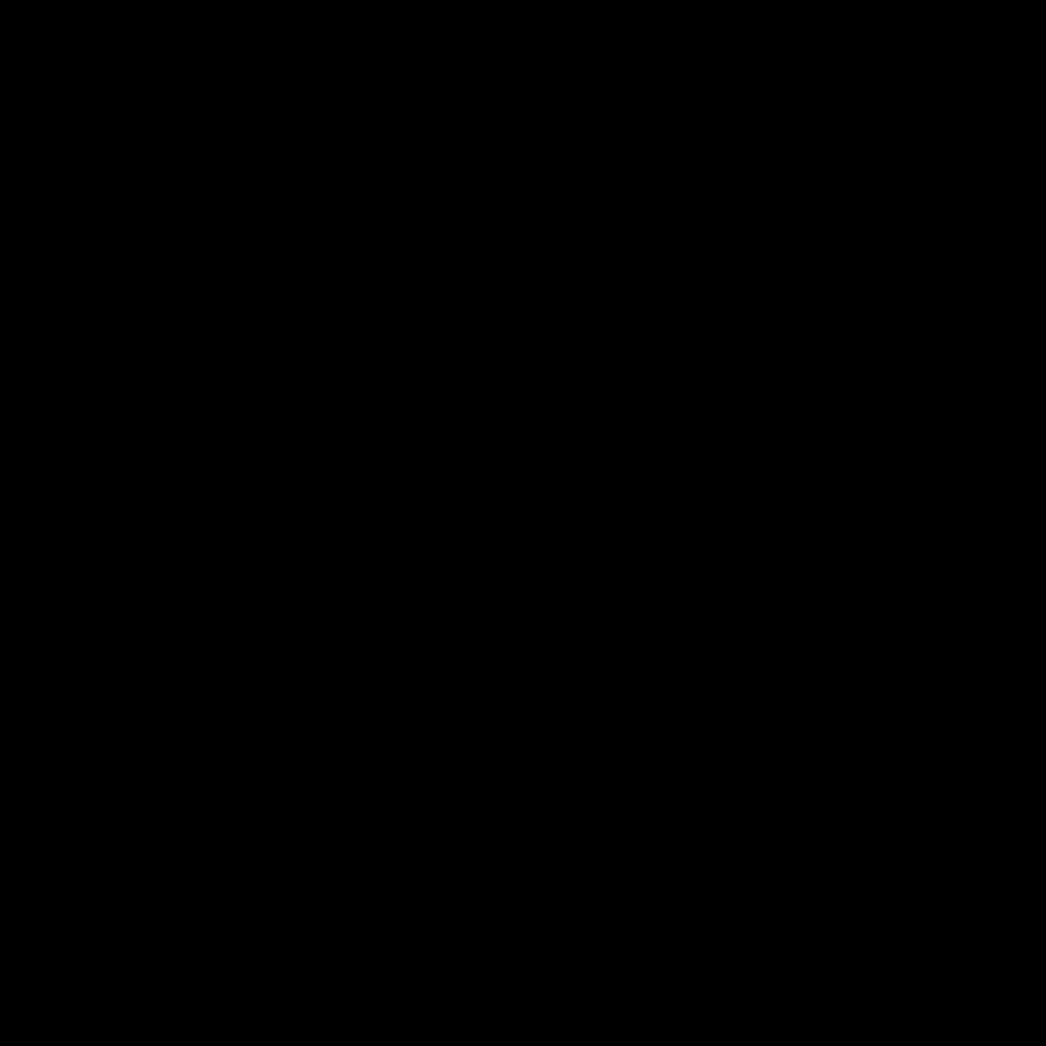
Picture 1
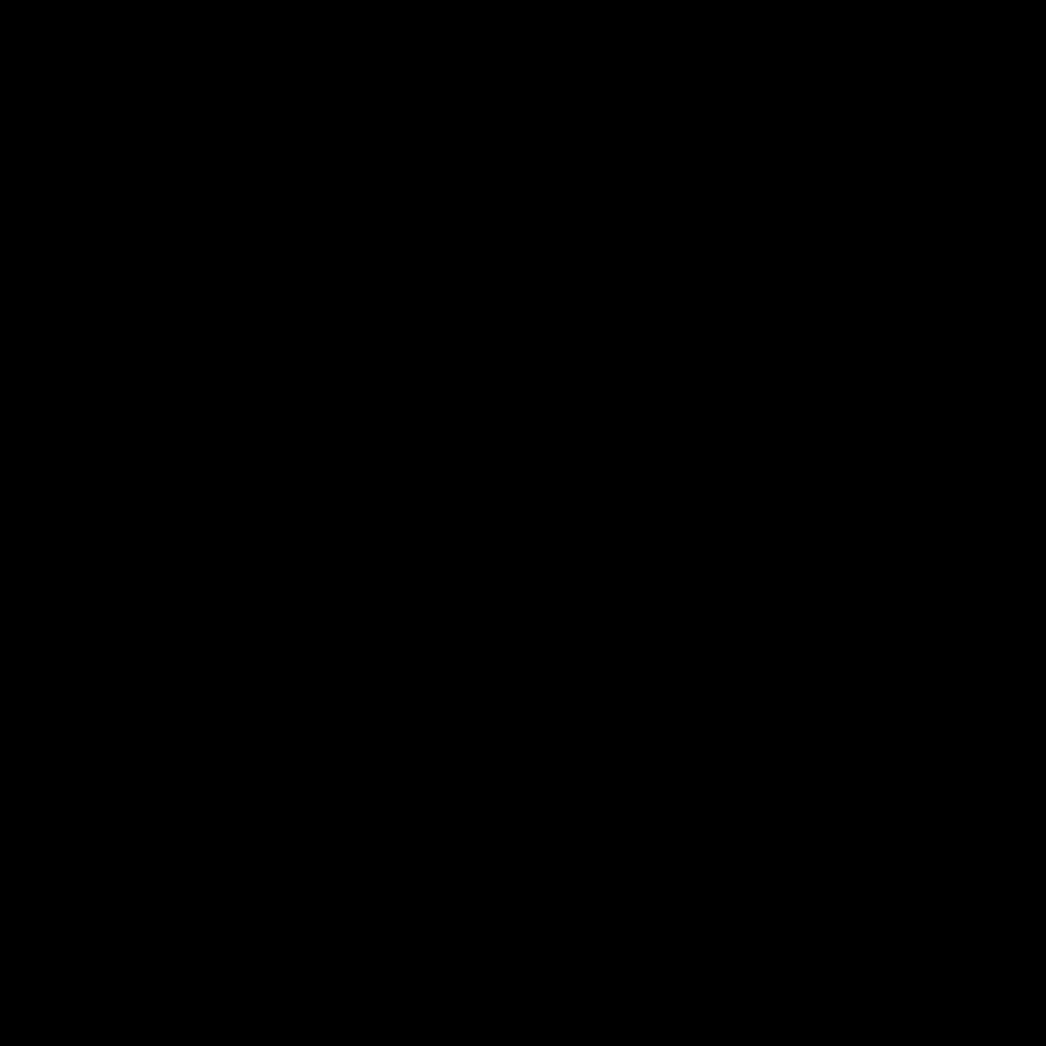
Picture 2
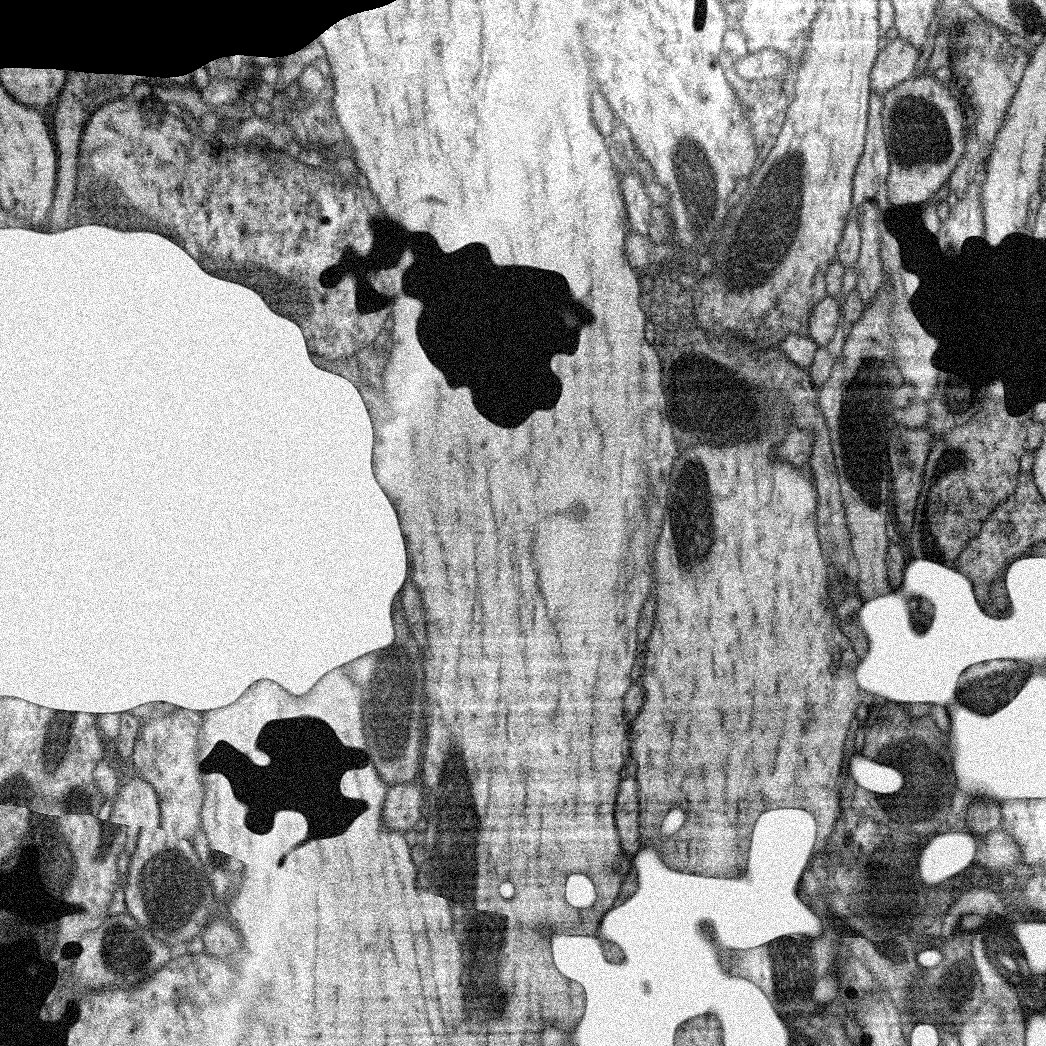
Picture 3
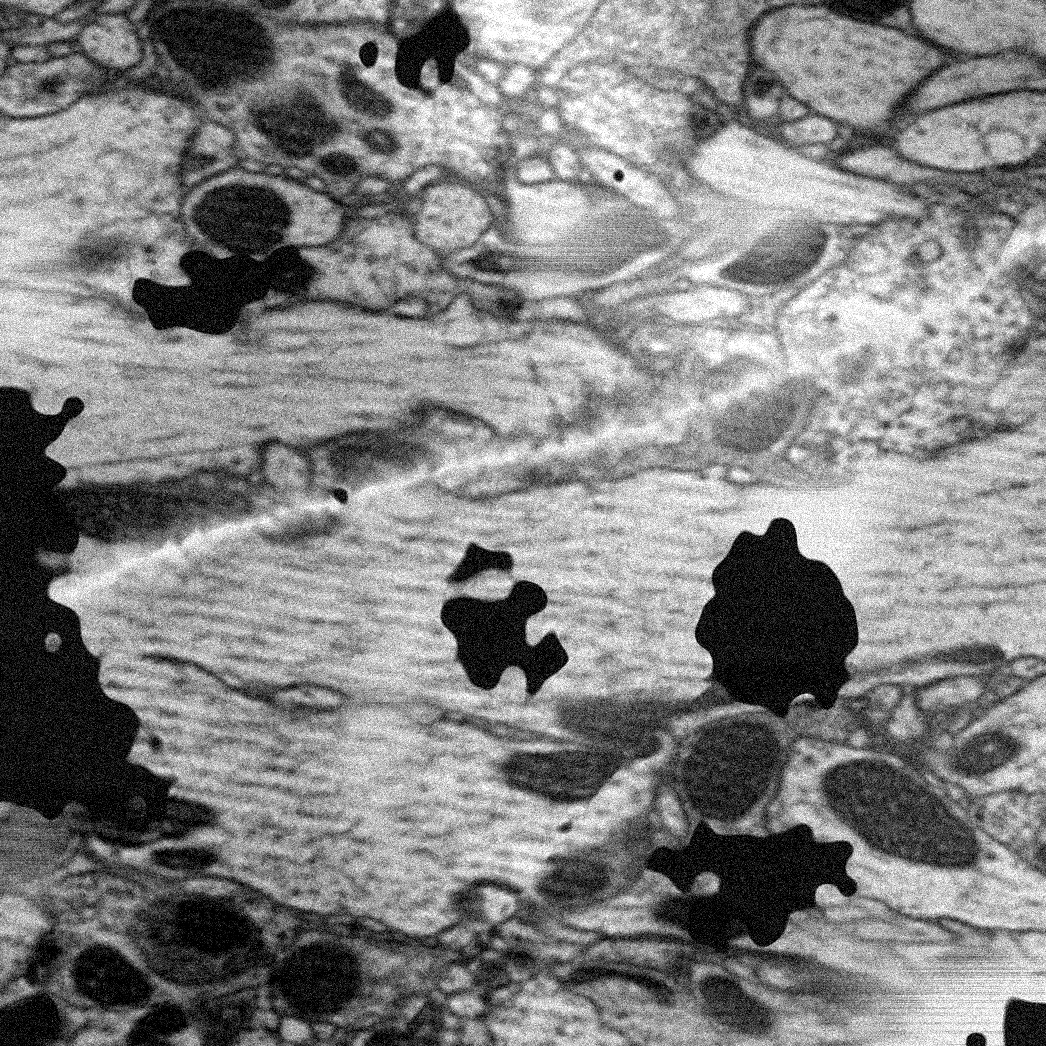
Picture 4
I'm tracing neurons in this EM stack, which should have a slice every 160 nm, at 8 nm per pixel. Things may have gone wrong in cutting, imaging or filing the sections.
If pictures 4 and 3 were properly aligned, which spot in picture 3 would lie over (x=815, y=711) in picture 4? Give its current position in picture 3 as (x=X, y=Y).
(x=657, y=322)

